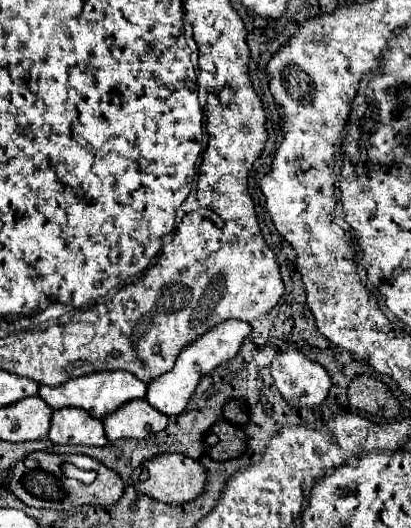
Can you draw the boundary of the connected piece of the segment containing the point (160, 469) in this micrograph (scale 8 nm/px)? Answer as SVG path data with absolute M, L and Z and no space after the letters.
M161 453L145 461L145 469L147 479L133 487L163 503L191 501L205 487L205 469L181 453Z

